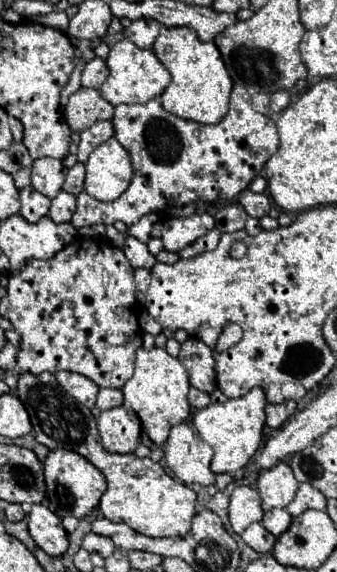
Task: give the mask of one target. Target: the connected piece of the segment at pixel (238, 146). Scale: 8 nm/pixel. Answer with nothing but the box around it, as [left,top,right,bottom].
[71,85,279,229]

